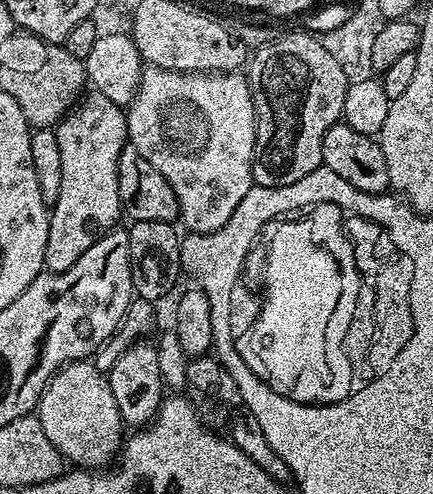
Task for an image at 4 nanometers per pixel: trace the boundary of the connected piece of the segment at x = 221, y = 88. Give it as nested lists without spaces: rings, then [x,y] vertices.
[[[153,66],[143,67],[142,77],[138,83],[138,93],[134,96],[134,101],[128,105],[126,112],[126,134],[129,147],[140,150],[140,154],[144,154],[144,158],[148,158],[148,162],[152,162],[152,166],[156,166],[156,170],[160,170],[160,174],[164,174],[164,178],[168,178],[168,186],[172,186],[178,199],[181,223],[186,223],[190,232],[220,230],[224,226],[224,222],[228,222],[228,218],[232,218],[232,214],[236,210],[236,206],[240,206],[244,194],[248,194],[248,190],[254,184],[252,162],[254,161],[257,129],[258,116],[254,113],[254,93],[250,90],[249,79],[238,72],[173,72]]]

